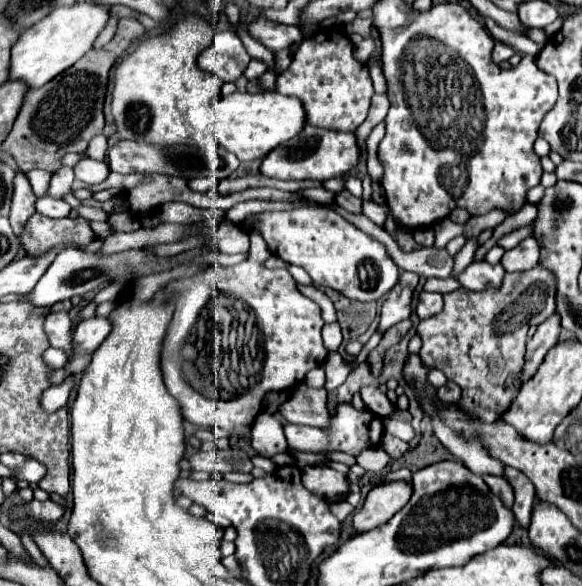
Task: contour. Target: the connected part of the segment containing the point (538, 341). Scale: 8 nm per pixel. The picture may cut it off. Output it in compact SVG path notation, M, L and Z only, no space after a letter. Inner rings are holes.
M553 313L549 319L545 319L537 327L535 335L527 343L527 355L525 355L527 361L523 367L523 381L529 379L531 375L535 375L535 371L543 363L545 355L549 353L549 349L559 343L559 335L561 335L561 315Z

